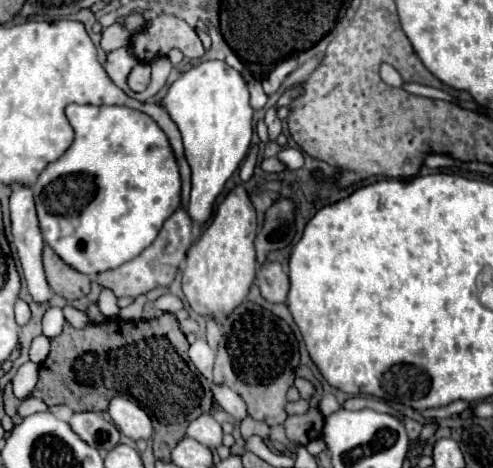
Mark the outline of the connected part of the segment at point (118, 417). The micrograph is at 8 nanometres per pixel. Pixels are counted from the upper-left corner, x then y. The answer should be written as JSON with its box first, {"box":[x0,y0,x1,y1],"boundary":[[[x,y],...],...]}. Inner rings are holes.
{"box":[108,397,154,441],"boundary":[[[114,397],[110,401],[108,413],[110,413],[114,425],[120,429],[120,433],[124,433],[126,437],[130,437],[134,441],[152,439],[152,433],[154,433],[152,421],[150,421],[148,413],[144,409],[140,409],[140,405],[136,401],[126,399],[126,397]]]}

